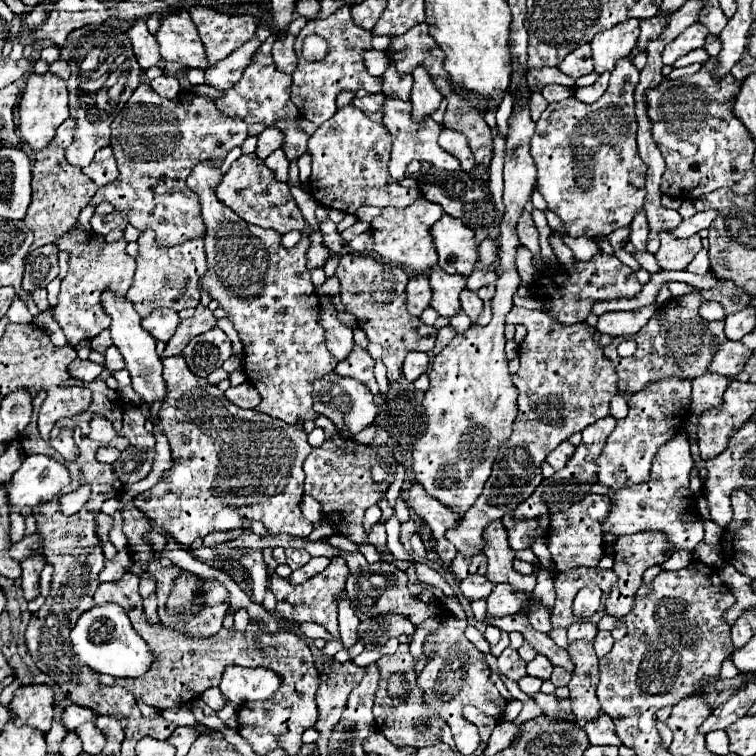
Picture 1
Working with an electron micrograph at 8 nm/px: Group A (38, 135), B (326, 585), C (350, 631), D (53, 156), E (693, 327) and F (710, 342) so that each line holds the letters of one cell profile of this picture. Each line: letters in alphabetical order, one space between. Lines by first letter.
A
B
C
D
E F

